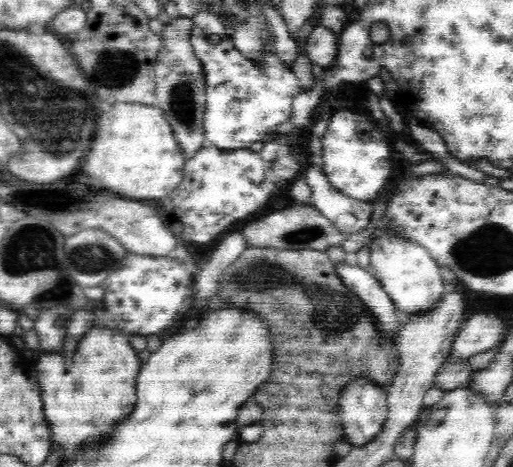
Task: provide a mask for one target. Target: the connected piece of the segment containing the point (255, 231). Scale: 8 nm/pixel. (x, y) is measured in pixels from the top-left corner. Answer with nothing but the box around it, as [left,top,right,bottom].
[242,203,346,252]

